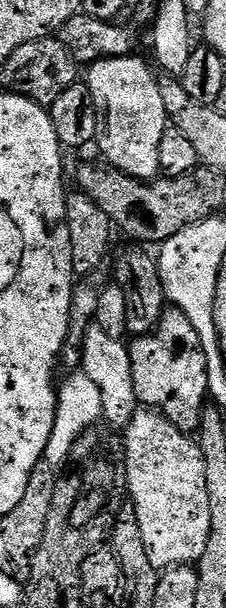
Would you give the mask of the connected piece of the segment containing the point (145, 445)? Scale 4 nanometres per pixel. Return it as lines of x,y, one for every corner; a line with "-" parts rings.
140,409
136,411
133,421
125,428
122,440
127,461
129,502
135,507
137,521
141,525
141,541
145,541
145,553
149,553
149,561
153,561
153,565
160,569
198,564
199,558
205,553
205,549
209,545
209,489
205,485
205,457
201,453
198,442
188,432
177,429
177,425
173,425
165,416
160,415
154,409

